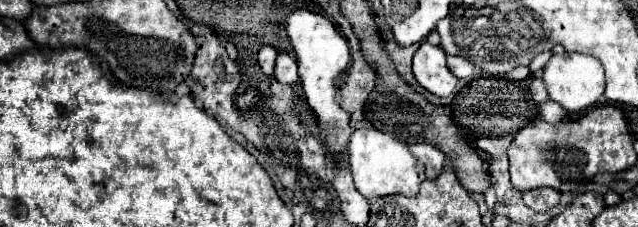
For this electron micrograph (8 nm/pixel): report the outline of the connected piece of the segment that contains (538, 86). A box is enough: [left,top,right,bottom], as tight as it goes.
[531,79,549,105]

